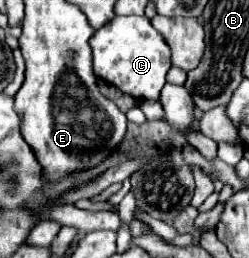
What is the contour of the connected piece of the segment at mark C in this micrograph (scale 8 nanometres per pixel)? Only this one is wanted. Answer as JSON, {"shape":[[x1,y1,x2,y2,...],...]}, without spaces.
{"shape":[[114,16,106,26,96,30,90,38,90,48,98,78,138,100,158,102,158,94,166,84,166,72,172,66,170,48,146,16]]}

